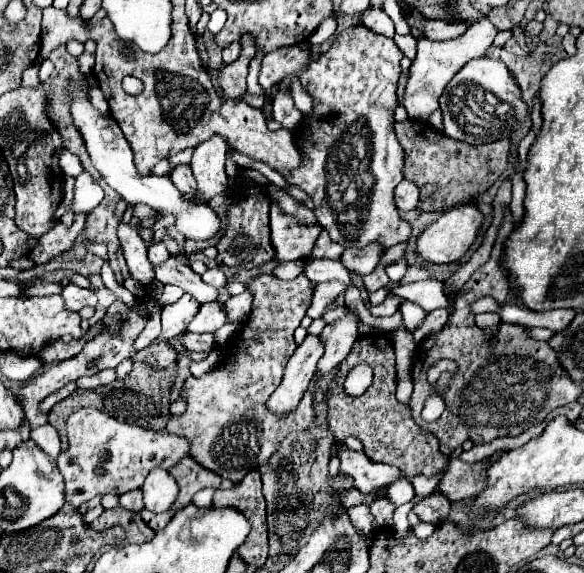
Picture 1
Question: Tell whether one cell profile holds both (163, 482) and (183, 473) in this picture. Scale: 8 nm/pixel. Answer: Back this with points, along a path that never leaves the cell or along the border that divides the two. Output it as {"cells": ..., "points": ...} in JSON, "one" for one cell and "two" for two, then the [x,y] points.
{"cells":"two","points":[[169,471],[169,473],[174,477],[174,480],[176,480],[179,488],[176,501],[172,504],[171,509]]}

